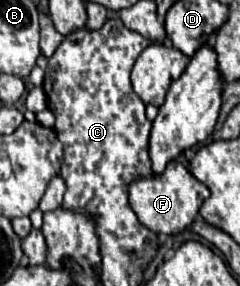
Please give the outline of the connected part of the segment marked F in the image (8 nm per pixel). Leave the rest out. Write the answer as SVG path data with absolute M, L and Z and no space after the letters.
M171 160L163 174L137 178L129 184L129 204L141 224L145 224L155 234L179 234L183 228L191 226L203 200L209 198L209 190L201 184L181 162Z

